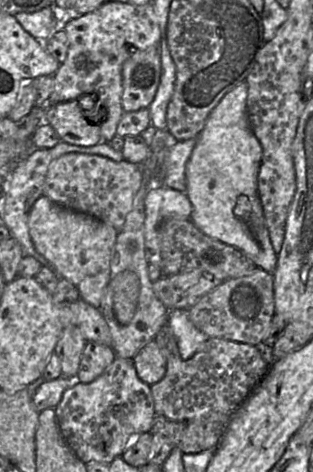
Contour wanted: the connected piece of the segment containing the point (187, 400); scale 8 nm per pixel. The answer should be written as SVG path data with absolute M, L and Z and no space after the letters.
M167 325L160 329L155 340L166 359L164 377L150 386L155 414L184 424L177 444L183 454L215 449L230 418L271 365L264 361L257 346L222 338L208 338L197 353L182 360L176 339Z

